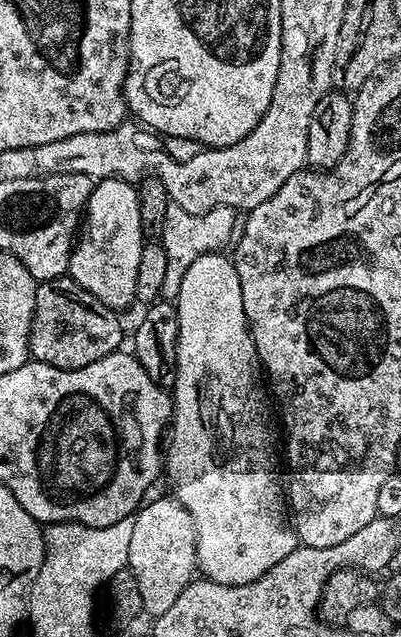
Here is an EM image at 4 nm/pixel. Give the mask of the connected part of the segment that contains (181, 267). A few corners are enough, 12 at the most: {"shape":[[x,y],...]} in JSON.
{"shape":[[168,206],[162,296],[177,301],[196,258],[235,239],[239,213]]}

